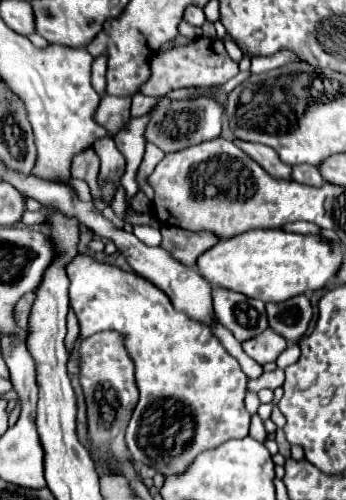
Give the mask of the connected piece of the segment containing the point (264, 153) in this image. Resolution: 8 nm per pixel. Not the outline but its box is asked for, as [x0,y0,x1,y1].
[235,140,293,180]

